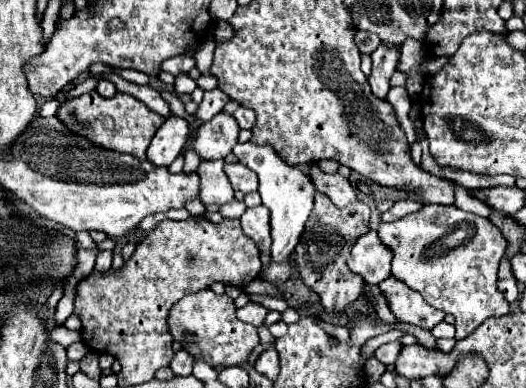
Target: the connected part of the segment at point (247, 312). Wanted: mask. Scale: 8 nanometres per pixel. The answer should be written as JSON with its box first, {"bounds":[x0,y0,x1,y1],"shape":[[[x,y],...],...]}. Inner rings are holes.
{"bounds":[238,303,268,327],"shape":[[[248,303],[248,305],[244,305],[244,307],[238,309],[240,321],[252,323],[254,327],[260,327],[260,325],[262,325],[266,313],[268,313],[268,311],[266,311],[262,305],[258,305],[258,303]]]}

